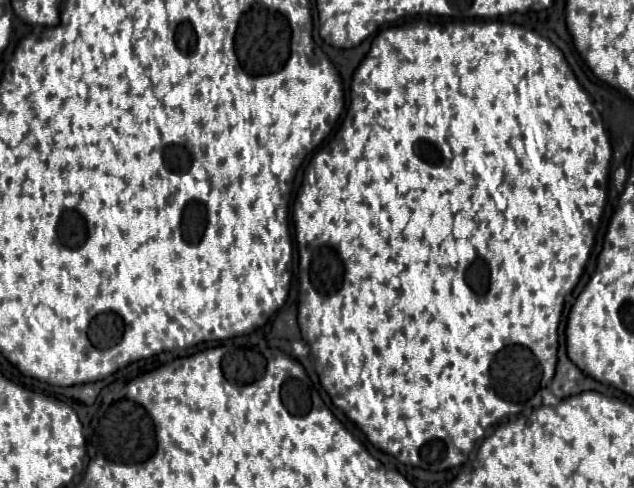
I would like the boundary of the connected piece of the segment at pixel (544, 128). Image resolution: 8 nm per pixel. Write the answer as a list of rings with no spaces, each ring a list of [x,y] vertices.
[[[427,18],[427,20],[417,20],[417,22],[385,28],[375,36],[371,50],[367,52],[367,56],[361,60],[361,64],[357,66],[357,70],[353,74],[351,106],[349,106],[347,114],[341,122],[341,128],[337,130],[333,140],[327,146],[323,146],[313,156],[313,160],[309,162],[301,190],[293,182],[291,200],[289,200],[289,220],[287,220],[289,222],[289,238],[291,238],[291,260],[297,260],[297,252],[299,252],[299,314],[297,314],[297,320],[299,320],[301,334],[303,334],[305,342],[309,344],[311,358],[315,362],[315,372],[321,380],[321,386],[331,396],[333,404],[337,408],[341,408],[365,432],[365,436],[369,438],[371,444],[375,444],[383,452],[393,454],[399,462],[403,462],[407,466],[417,466],[423,470],[439,472],[439,470],[461,466],[465,462],[465,460],[461,460],[461,454],[467,456],[473,450],[475,442],[485,436],[485,430],[491,424],[497,424],[497,422],[501,422],[505,418],[513,418],[513,416],[529,416],[529,412],[533,412],[533,408],[541,406],[541,394],[547,388],[547,384],[551,382],[556,370],[557,326],[561,320],[563,302],[565,302],[565,296],[571,294],[571,290],[575,288],[575,284],[579,282],[579,278],[583,274],[583,268],[589,260],[591,246],[595,242],[595,228],[597,228],[599,218],[601,218],[603,208],[605,208],[609,162],[611,162],[611,144],[609,144],[609,138],[605,134],[601,114],[591,104],[587,92],[579,86],[567,60],[563,58],[563,52],[551,40],[539,36],[537,32],[523,28],[523,26],[487,20],[487,18],[473,20],[469,24],[453,24],[453,20],[449,20],[449,18]]]

